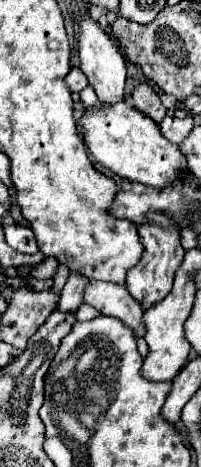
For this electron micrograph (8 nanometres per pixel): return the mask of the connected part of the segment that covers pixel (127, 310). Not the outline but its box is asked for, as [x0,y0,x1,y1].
[82,281,144,335]

